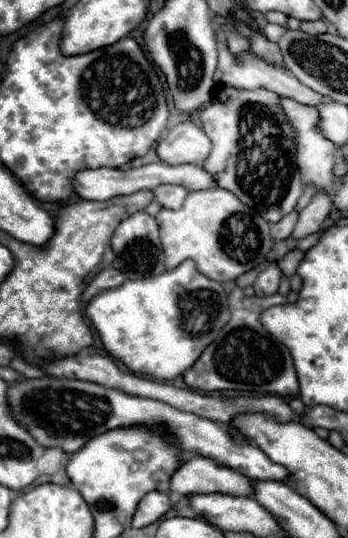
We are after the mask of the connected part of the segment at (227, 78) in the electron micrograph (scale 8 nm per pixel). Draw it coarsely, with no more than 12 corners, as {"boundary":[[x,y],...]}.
{"boundary":[[218,33],[216,83],[270,89],[304,105],[330,101],[294,75],[244,53],[236,61]]}

